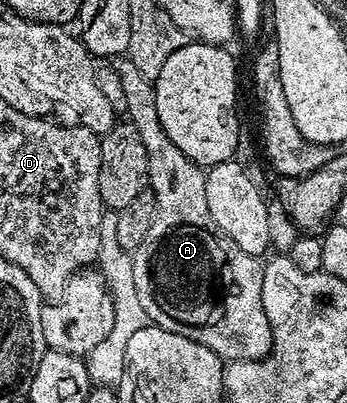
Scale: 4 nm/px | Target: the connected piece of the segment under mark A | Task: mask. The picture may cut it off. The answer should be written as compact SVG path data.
M122 58L116 64L120 74L120 82L124 85L126 99L125 115L132 126L138 128L140 142L144 142L144 150L148 154L148 188L154 194L154 219L150 229L140 242L140 246L132 253L134 265L133 277L136 282L136 296L144 308L149 323L156 328L172 330L172 334L184 334L184 338L192 338L208 350L222 357L223 361L263 360L270 355L270 323L268 314L264 314L262 301L263 261L252 254L244 254L216 222L212 222L212 214L208 210L208 194L204 194L206 172L201 164L192 162L168 134L164 134L164 126L160 126L160 114L156 111L156 94L154 81L144 78L136 66L128 58Z

